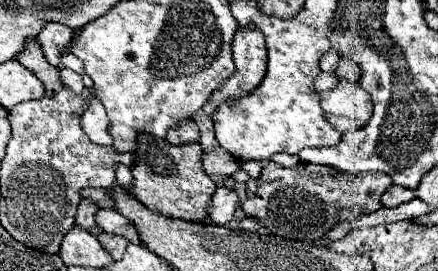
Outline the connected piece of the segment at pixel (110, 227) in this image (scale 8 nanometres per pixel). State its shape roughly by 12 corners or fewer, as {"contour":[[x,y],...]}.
{"contour":[[117,210],[97,212],[97,224],[105,232],[125,236],[141,244],[139,232]]}

